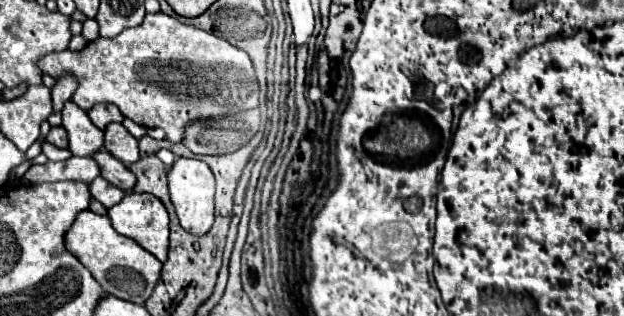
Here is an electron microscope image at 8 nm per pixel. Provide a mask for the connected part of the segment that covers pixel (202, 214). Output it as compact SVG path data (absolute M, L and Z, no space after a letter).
M177 157L173 167L167 173L167 179L169 179L171 201L175 205L181 227L187 233L197 235L197 237L209 233L213 219L215 219L215 177L213 177L211 169L207 167L207 163L203 163L199 159Z

